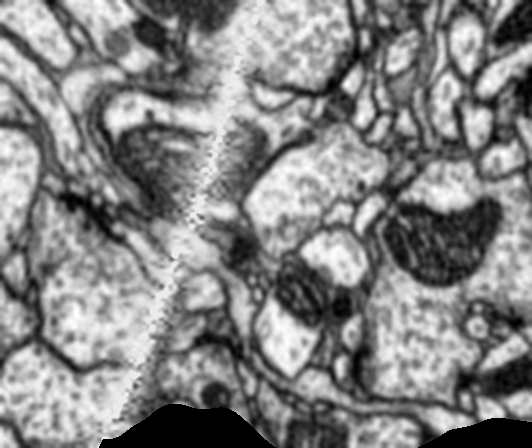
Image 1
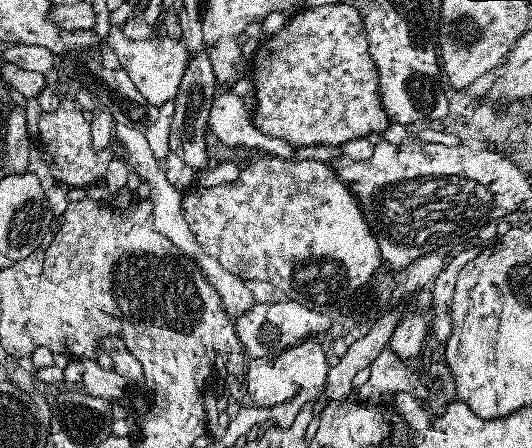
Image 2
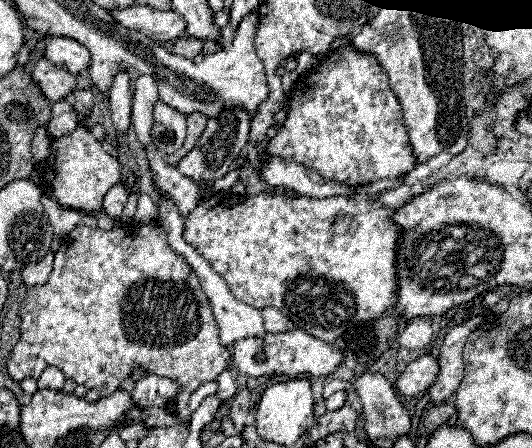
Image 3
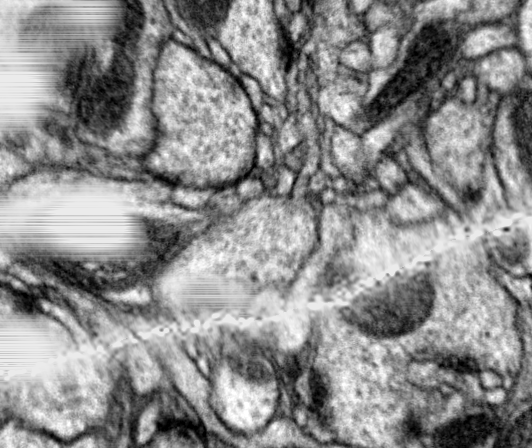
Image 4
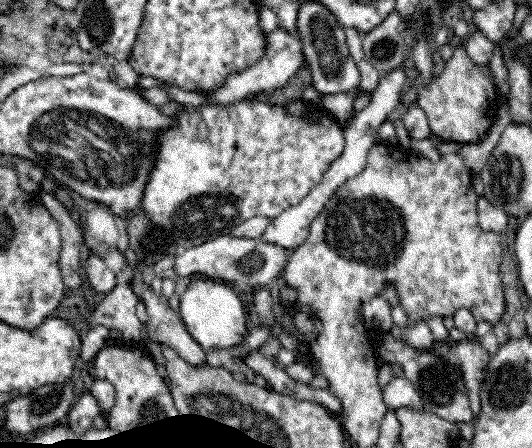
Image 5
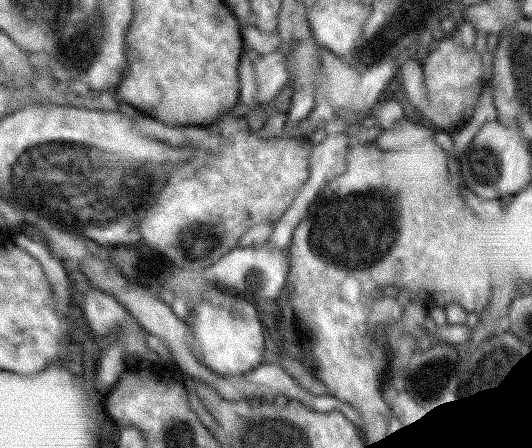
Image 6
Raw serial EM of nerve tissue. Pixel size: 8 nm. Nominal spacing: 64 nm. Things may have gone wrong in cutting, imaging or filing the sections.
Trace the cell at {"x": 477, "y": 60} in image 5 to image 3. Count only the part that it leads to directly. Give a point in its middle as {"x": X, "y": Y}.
{"x": 63, "y": 121}

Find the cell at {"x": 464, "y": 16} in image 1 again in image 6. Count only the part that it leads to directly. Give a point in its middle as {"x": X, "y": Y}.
{"x": 338, "y": 18}

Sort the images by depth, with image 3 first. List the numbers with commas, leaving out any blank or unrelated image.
3, 5, 2, 6, 4, 1

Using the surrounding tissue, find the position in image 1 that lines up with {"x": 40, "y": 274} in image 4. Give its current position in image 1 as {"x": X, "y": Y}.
{"x": 123, "y": 194}

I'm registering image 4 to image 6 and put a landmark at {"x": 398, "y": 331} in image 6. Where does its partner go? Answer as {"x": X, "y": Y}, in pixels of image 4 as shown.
{"x": 426, "y": 390}

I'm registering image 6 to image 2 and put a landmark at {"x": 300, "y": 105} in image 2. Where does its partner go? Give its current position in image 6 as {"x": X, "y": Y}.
{"x": 201, "y": 80}

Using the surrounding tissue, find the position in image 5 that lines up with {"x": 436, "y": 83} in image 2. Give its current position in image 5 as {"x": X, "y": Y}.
{"x": 91, "y": 12}

